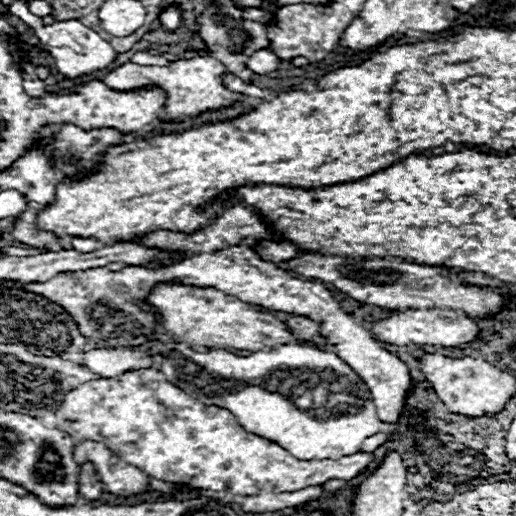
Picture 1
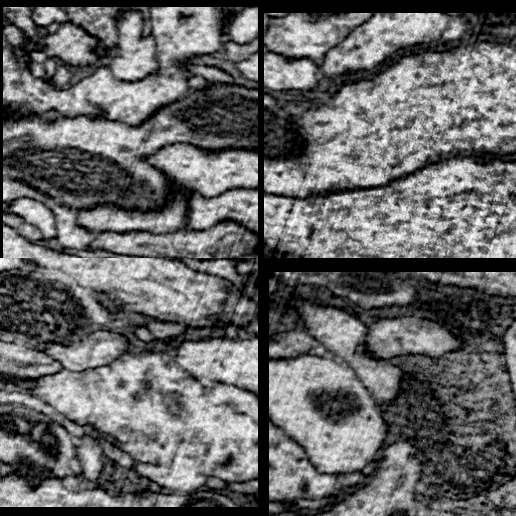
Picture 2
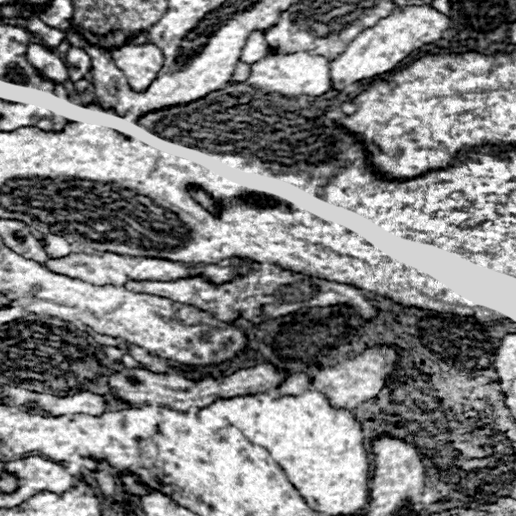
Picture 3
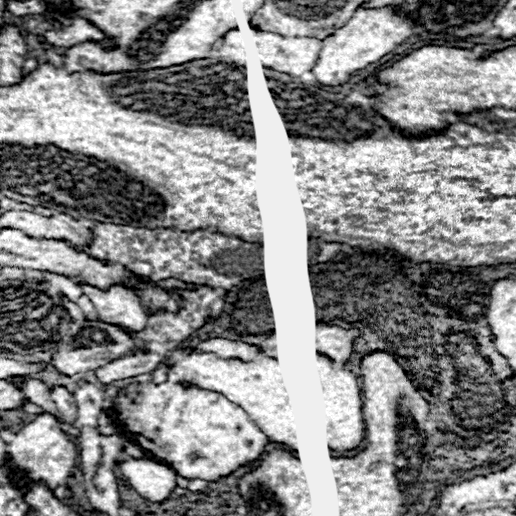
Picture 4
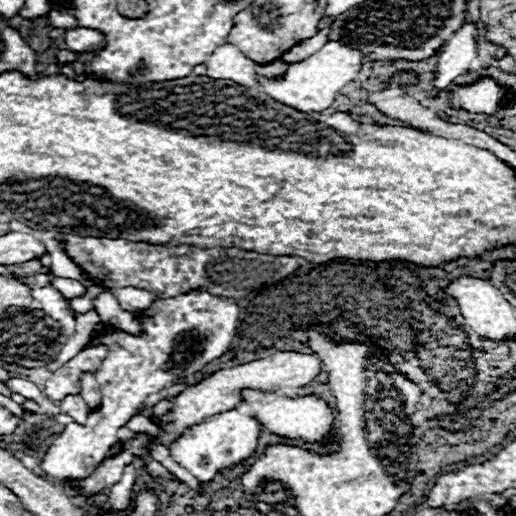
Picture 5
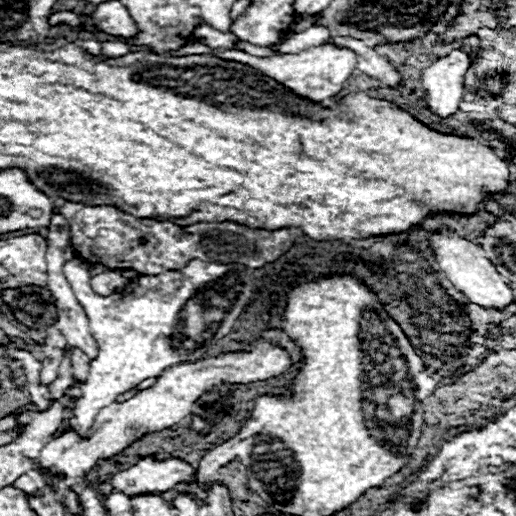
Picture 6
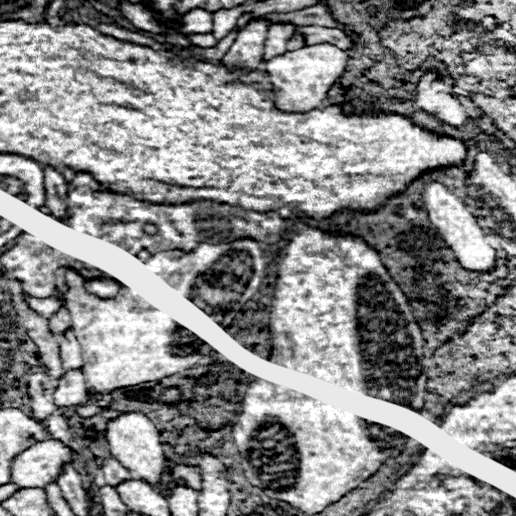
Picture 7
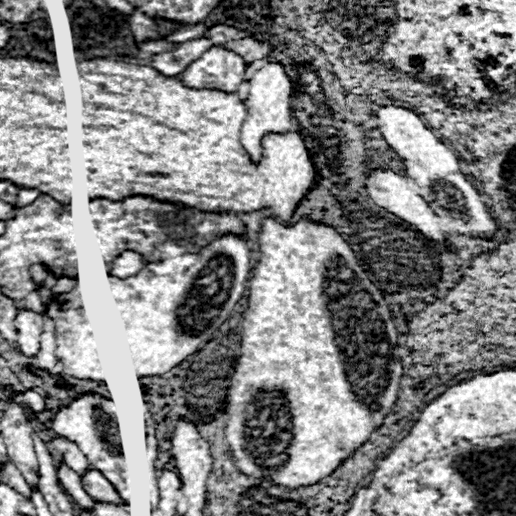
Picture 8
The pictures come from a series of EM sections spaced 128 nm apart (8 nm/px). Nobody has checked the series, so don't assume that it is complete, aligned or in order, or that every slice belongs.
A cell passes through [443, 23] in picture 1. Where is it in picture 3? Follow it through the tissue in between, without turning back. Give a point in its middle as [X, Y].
[378, 49]

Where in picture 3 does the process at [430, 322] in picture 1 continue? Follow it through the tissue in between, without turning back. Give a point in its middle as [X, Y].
[355, 382]

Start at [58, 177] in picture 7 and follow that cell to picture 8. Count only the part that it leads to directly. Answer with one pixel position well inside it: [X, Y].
[6, 190]

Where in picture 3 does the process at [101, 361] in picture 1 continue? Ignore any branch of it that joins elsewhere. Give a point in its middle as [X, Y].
[86, 403]

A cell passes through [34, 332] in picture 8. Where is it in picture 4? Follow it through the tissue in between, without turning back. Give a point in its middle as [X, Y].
[67, 409]

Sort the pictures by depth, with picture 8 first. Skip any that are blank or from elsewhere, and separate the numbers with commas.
8, 7, 6, 5, 4, 3, 2, 1

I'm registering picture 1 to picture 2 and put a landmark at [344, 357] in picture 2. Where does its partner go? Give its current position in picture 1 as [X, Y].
[333, 344]

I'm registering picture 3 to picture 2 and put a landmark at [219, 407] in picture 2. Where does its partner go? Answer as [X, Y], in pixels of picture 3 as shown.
[232, 465]

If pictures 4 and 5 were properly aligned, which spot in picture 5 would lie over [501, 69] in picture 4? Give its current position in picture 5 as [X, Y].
[469, 84]

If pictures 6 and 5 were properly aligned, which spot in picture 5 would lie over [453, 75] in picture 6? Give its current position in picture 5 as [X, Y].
[439, 88]

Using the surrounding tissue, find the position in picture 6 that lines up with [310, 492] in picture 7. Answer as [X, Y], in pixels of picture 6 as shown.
[315, 483]

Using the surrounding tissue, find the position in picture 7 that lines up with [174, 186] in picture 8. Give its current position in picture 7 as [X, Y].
[196, 169]

